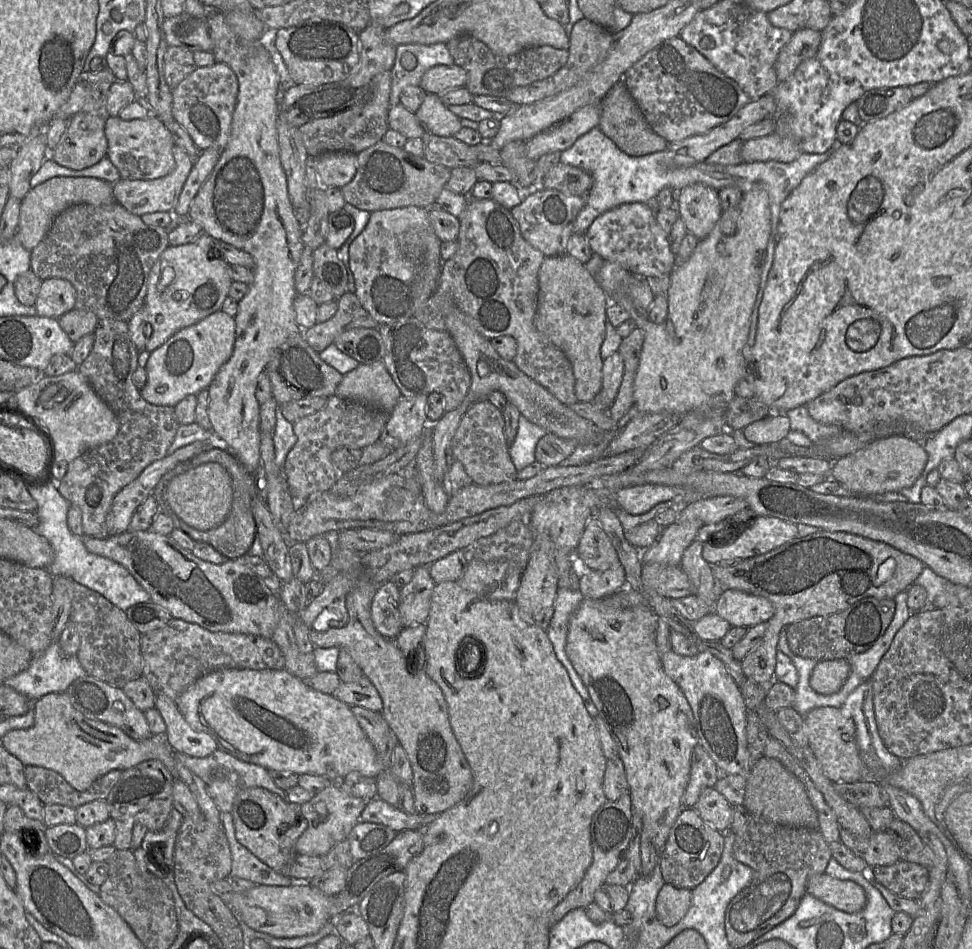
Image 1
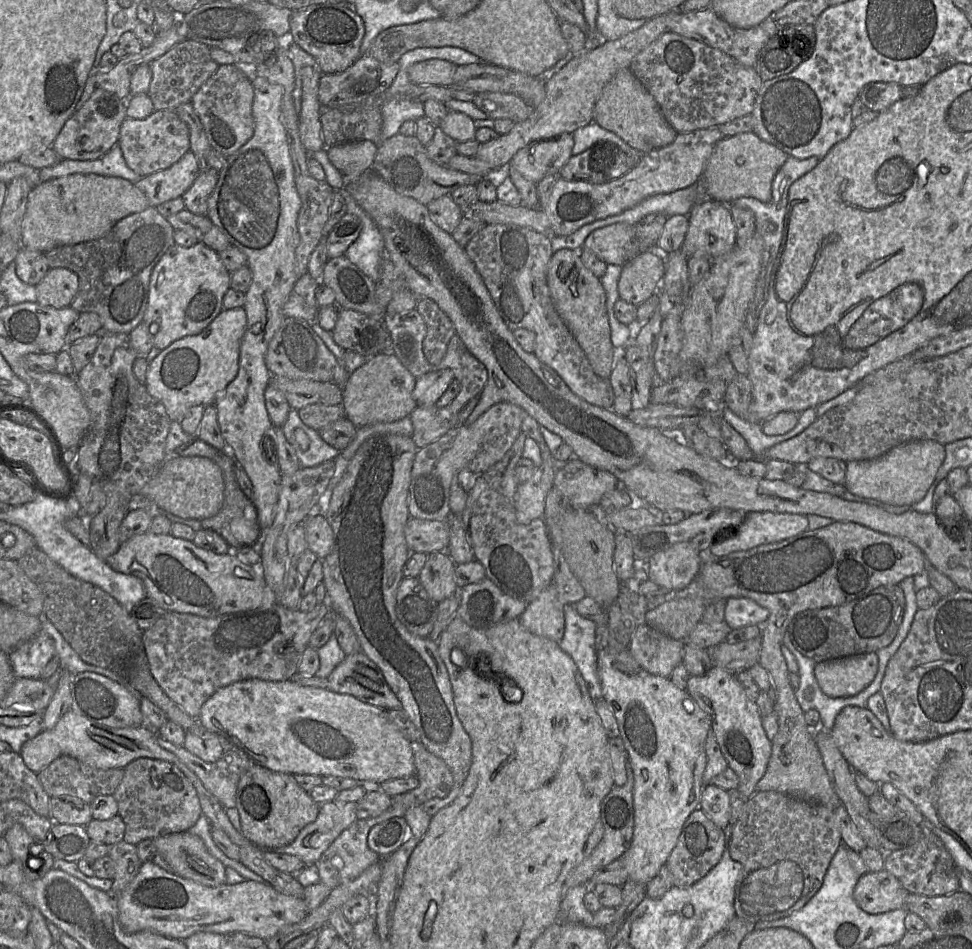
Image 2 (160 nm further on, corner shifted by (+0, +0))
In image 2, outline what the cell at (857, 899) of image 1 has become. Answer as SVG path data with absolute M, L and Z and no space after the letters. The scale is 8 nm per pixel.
M882 869L860 876L853 898L864 912L879 914L904 908L909 894L894 875Z

